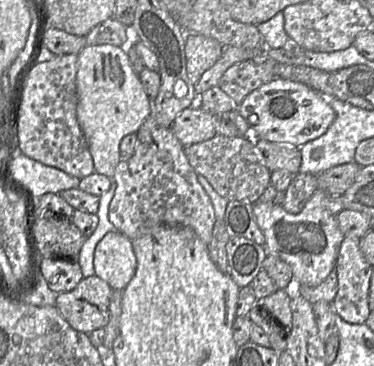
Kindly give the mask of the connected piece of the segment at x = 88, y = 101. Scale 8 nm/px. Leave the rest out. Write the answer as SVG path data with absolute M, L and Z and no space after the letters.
M103 44L85 46L77 62L77 121L87 141L94 170L113 177L121 160L120 142L138 129L152 111L152 99L130 65L126 51L118 46Z

